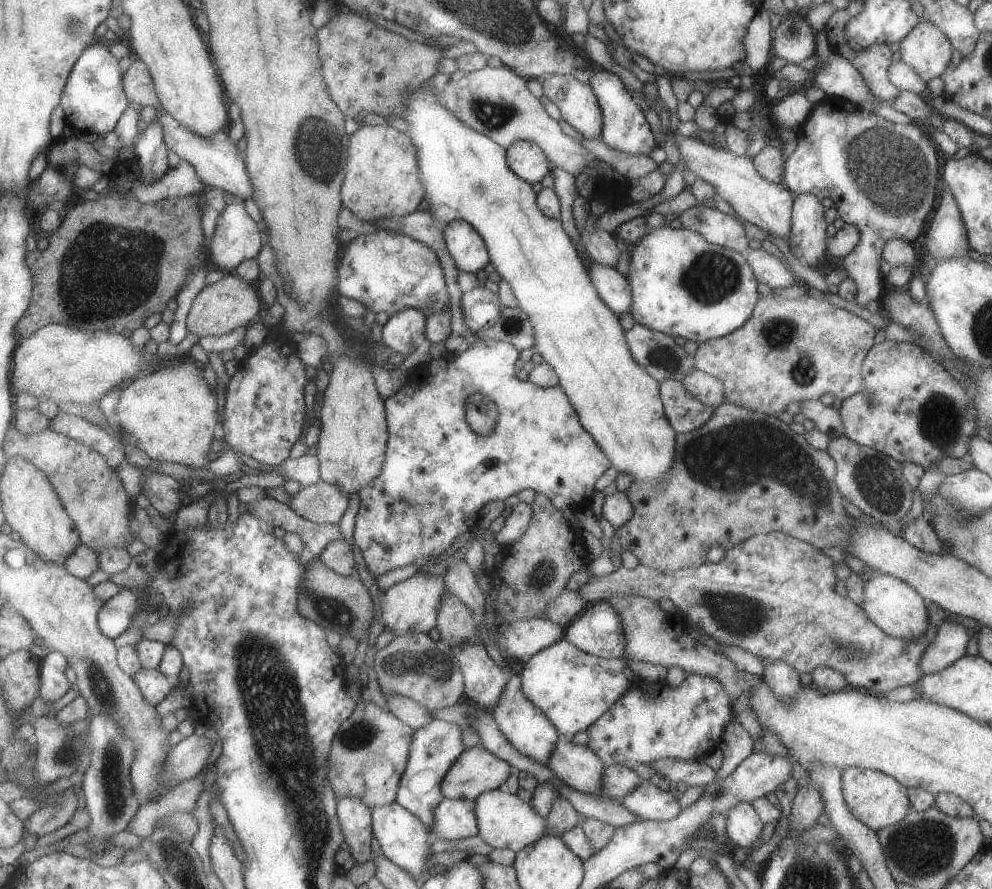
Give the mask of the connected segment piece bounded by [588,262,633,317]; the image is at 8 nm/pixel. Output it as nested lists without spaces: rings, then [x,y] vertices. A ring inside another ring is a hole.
[[[594,263],[589,266],[589,275],[605,303],[620,317],[630,314],[633,307],[633,289],[629,280],[616,268]]]

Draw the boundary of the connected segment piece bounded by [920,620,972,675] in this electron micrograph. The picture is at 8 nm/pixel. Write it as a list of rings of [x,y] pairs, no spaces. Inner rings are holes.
[[[945,620],[937,626],[936,638],[927,645],[927,650],[920,658],[920,670],[923,675],[938,674],[955,660],[966,655],[967,641],[972,632],[960,624]]]

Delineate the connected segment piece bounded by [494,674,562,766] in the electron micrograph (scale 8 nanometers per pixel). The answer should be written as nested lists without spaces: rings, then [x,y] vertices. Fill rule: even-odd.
[[[513,674],[510,678],[508,690],[502,696],[502,702],[494,708],[494,716],[496,716],[496,720],[498,720],[498,724],[500,724],[506,736],[509,737],[510,742],[516,744],[526,756],[532,756],[536,762],[542,762],[546,766],[552,762],[552,756],[558,748],[562,734],[546,712],[542,708],[538,708],[526,696],[524,680],[519,674]]]

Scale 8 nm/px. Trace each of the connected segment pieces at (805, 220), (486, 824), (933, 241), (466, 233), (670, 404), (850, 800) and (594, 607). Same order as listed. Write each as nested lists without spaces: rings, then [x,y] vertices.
[[[813,194],[795,196],[788,245],[800,263],[819,269],[828,246],[826,209]]]
[[[509,789],[484,792],[477,798],[476,806],[478,806],[477,813],[481,824],[480,835],[493,848],[510,848],[519,853],[544,838],[548,830],[549,820],[546,820],[536,808],[532,808],[532,804],[524,802]]]
[[[948,187],[940,196],[938,208],[926,232],[926,247],[936,262],[949,258],[964,258],[972,251],[958,203]]]
[[[456,219],[446,226],[448,246],[462,271],[477,274],[492,263],[489,245],[478,229],[466,219]]]
[[[664,380],[659,389],[666,418],[676,433],[692,432],[712,418],[715,408],[702,404],[681,381]]]
[[[851,766],[843,770],[842,792],[852,814],[868,828],[878,832],[900,822],[912,809],[907,787],[883,772]]]
[[[609,602],[588,605],[585,614],[568,627],[567,640],[598,658],[625,658],[626,635]]]

